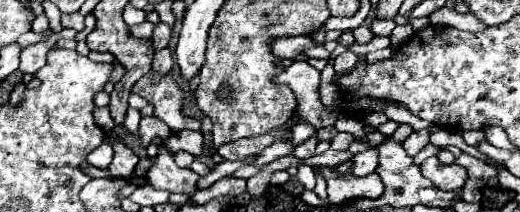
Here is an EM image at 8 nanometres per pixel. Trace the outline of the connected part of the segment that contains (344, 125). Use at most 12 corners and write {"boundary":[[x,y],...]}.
{"boundary":[[339,116],[334,126],[338,132],[351,133],[356,139],[378,131],[363,125],[353,116]]}

